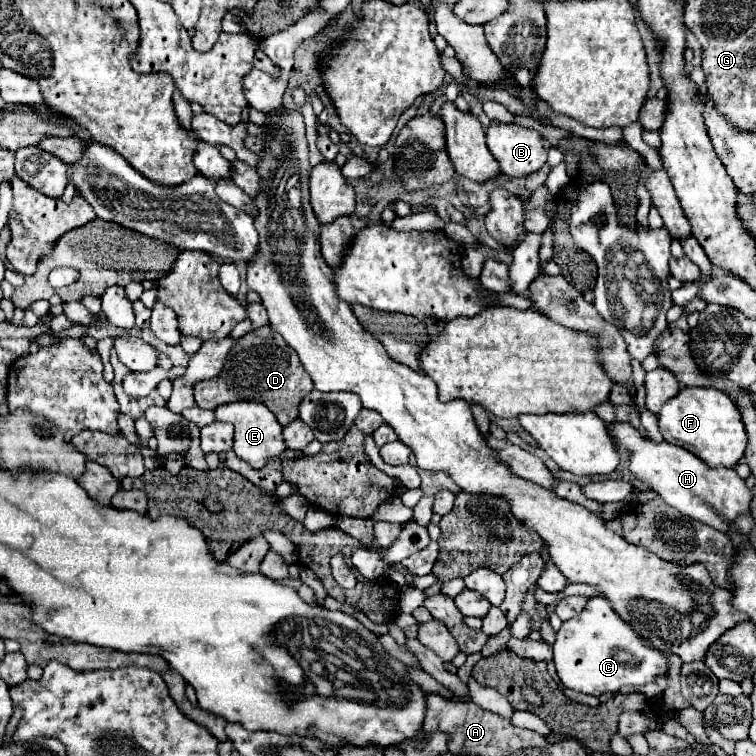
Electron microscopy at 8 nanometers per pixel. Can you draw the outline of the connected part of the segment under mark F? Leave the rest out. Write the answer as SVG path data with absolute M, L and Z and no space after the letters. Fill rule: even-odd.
M684 388L676 398L672 398L672 402L662 406L658 422L664 440L686 448L712 468L734 468L744 456L748 444L744 424L732 406L732 398L720 394L720 390L714 388Z

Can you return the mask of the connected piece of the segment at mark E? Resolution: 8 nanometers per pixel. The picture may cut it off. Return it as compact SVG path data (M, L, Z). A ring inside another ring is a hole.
M230 402L230 404L218 406L214 410L214 416L218 422L230 422L234 426L234 452L238 458L242 458L256 470L264 468L270 458L274 458L286 450L286 444L282 440L282 426L276 422L272 412L264 404Z

